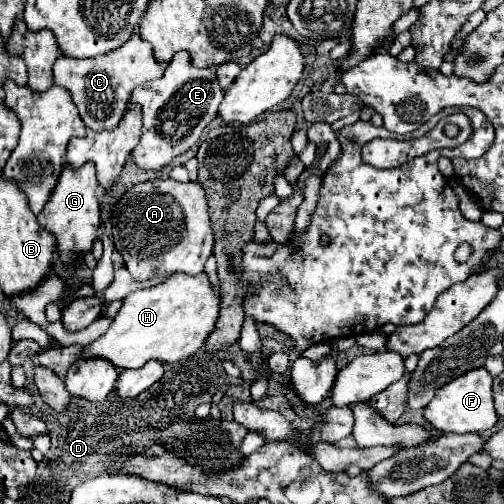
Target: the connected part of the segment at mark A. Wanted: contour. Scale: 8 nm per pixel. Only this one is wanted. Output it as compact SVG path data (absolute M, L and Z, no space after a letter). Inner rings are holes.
M152 179L146 183L134 185L130 191L126 191L120 201L112 209L112 239L116 245L116 251L124 257L126 269L136 281L148 281L158 275L172 275L172 273L188 273L198 275L204 271L204 263L208 255L212 253L214 245L214 231L210 225L210 213L208 213L208 199L204 187L200 187L198 181L174 181L174 179Z

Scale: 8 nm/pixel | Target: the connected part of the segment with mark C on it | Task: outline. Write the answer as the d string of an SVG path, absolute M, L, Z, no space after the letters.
M134 33L124 47L118 47L108 55L98 55L96 59L68 59L66 55L60 55L54 63L54 83L70 91L86 127L100 131L114 127L122 119L130 93L136 85L164 75L164 69L166 63L156 61L152 47L144 43L138 33Z

